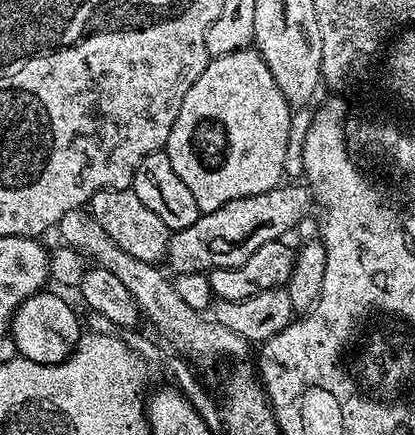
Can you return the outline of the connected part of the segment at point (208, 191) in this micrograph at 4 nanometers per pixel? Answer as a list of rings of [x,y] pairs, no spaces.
[[[255,48],[239,49],[230,55],[213,57],[209,60],[206,71],[202,71],[202,75],[194,83],[194,87],[190,87],[190,91],[186,91],[186,99],[182,99],[178,119],[174,119],[174,127],[170,131],[166,146],[170,164],[174,166],[174,171],[178,171],[178,179],[182,179],[182,183],[186,183],[186,187],[190,187],[190,195],[194,195],[194,203],[198,203],[201,214],[218,211],[226,203],[230,203],[234,199],[242,199],[246,195],[262,195],[281,184],[280,176],[283,175],[284,164],[288,161],[288,140],[292,137],[292,113],[294,113],[293,106],[289,105],[282,95],[282,91],[278,91],[278,83],[274,83],[274,75],[270,75],[270,67],[266,67],[262,55],[256,52]]]

